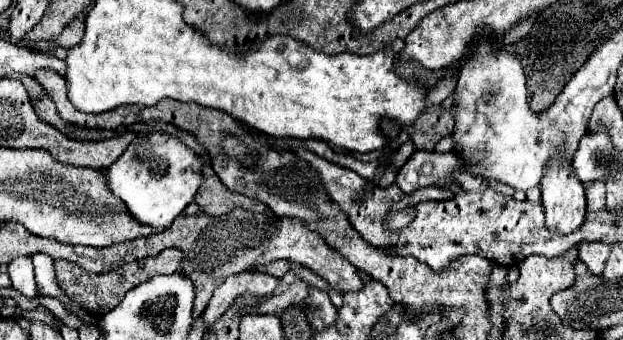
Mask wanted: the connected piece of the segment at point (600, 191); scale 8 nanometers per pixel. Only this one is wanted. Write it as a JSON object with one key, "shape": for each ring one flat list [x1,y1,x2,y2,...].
{"shape":[[596,181,592,187,586,189,588,209,590,211,604,211,606,209,606,189,602,181]]}

